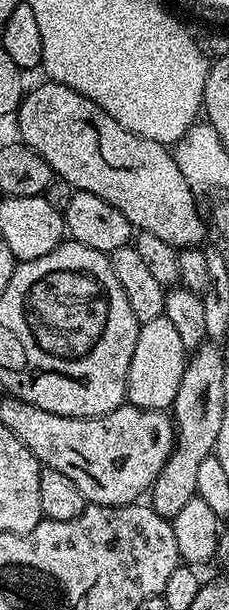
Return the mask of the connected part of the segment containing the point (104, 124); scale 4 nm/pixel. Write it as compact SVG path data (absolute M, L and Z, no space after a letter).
M43 80L40 86L32 90L30 87L24 93L17 111L18 118L18 137L24 146L41 155L56 179L67 182L75 191L84 190L93 192L93 196L101 196L105 204L113 204L117 212L124 214L136 231L157 236L165 240L165 244L176 248L195 248L202 243L199 241L206 236L207 226L195 203L197 194L191 190L178 168L174 153L164 143L145 140L145 136L137 136L121 128L121 124L117 124L105 108L93 104L93 100L81 96L81 92L50 80Z

